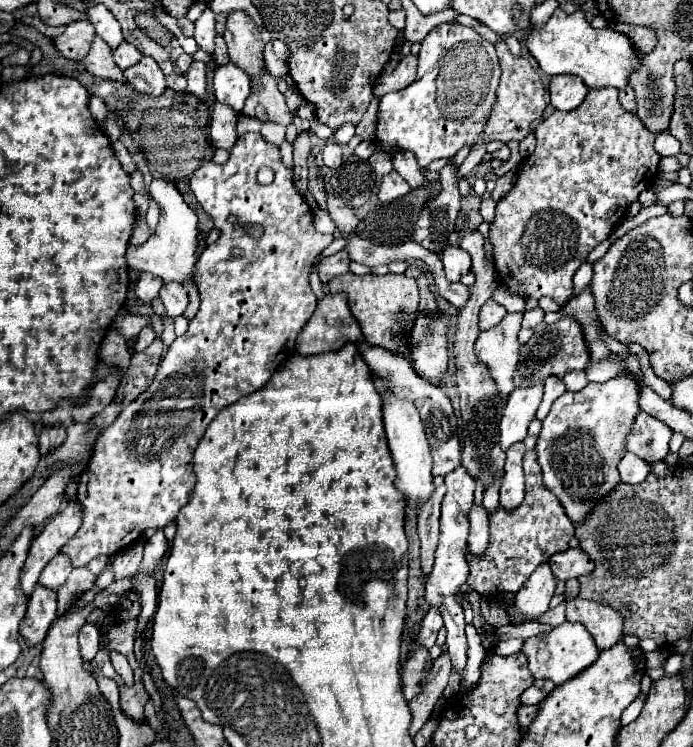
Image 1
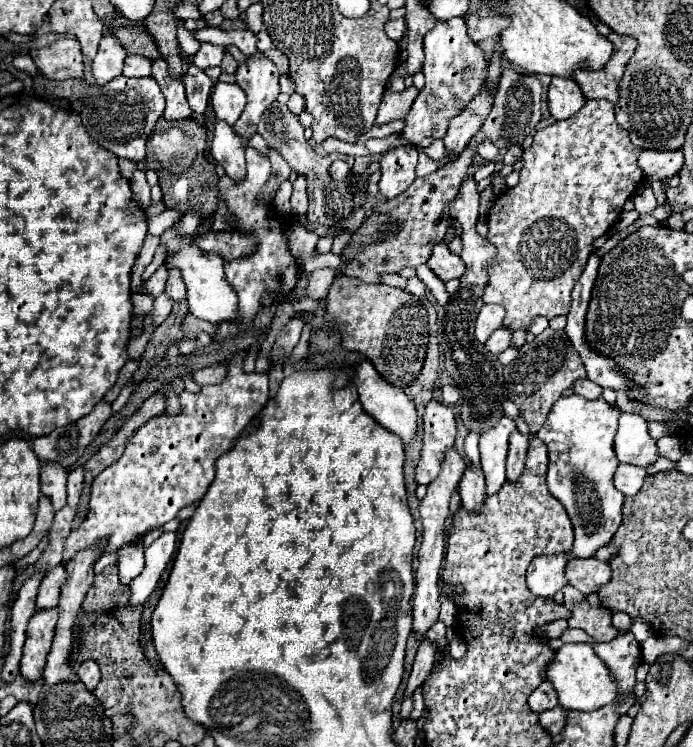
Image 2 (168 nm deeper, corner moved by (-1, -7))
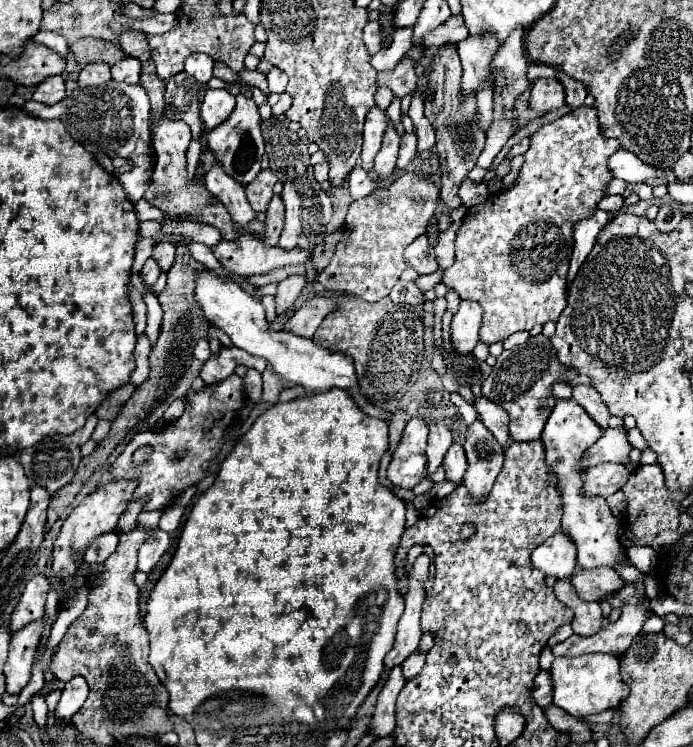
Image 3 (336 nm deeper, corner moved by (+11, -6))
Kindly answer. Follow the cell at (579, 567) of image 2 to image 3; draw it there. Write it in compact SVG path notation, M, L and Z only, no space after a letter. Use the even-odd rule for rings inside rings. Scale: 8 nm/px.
M612 567L578 569L572 583L584 601L602 601L608 595L616 595L626 585Z

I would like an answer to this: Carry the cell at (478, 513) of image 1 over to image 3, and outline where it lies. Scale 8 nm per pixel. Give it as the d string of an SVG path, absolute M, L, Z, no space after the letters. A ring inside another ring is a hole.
M452 443L450 451L444 455L444 463L442 467L446 469L446 479L454 481L454 483L462 483L462 475L468 467L468 461L466 461L466 453L462 449L460 443Z

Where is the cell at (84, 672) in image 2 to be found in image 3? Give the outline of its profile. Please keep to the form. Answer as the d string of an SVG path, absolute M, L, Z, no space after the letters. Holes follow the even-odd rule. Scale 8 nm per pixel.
M84 677L70 679L54 709L54 719L58 723L68 723L76 715L76 711L80 711L86 697L88 697L88 685L84 683Z

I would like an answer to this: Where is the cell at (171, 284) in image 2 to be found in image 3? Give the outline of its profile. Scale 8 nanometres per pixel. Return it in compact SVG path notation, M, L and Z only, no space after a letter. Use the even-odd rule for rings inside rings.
M158 241L152 251L152 257L158 261L158 265L164 273L168 273L174 263L174 251L176 251L176 247L172 245L172 241Z

